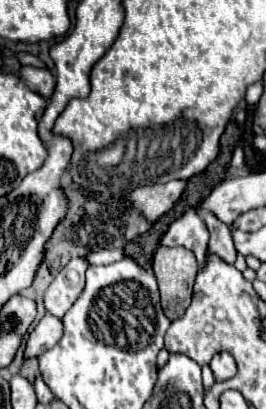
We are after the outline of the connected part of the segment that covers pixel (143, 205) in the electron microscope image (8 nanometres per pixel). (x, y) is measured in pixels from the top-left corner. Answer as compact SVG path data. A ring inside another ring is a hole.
M173 180L167 184L153 184L153 186L143 186L133 190L127 198L133 202L137 210L145 214L149 220L157 220L163 216L167 210L175 206L179 196L185 190L185 180Z

